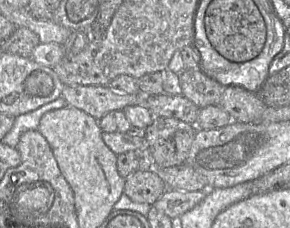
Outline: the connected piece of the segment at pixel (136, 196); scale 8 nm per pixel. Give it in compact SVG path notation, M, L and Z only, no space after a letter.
M137 170L125 179L124 193L136 203L150 206L163 195L166 185L157 170Z

